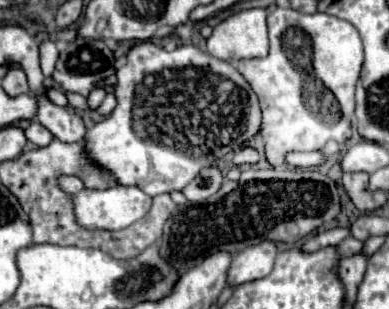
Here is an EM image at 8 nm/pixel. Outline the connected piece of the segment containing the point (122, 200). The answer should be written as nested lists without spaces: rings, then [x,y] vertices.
[[[63,176],[61,188],[67,194],[71,194],[73,202],[75,202],[77,222],[89,230],[95,230],[95,228],[121,230],[121,228],[127,228],[133,222],[141,220],[151,208],[151,198],[141,188],[135,188],[135,186],[115,186],[115,188],[107,188],[107,190],[89,190],[83,186],[83,182],[79,178]]]

